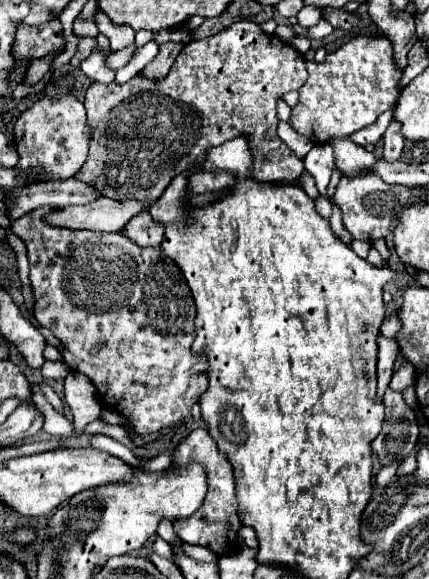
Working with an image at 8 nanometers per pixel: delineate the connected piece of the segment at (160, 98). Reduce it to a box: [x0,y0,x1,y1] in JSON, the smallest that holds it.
[77,22,307,202]

